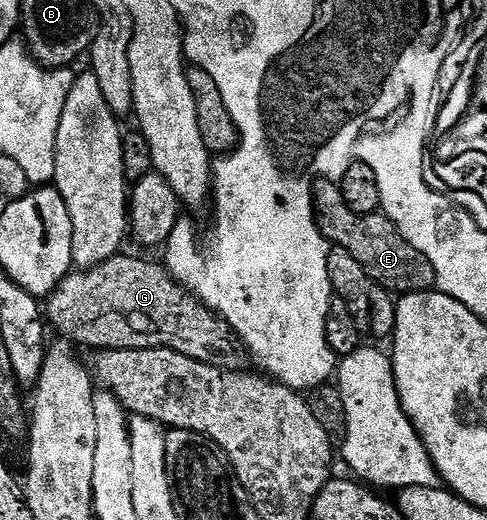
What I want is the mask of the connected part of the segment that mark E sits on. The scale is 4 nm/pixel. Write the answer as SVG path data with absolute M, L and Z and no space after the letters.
M319 179L314 186L316 226L331 246L349 250L365 270L372 284L379 284L392 294L429 292L436 287L435 270L429 258L414 249L401 236L394 223L384 214L374 212L368 216L349 210L343 200L338 183Z

